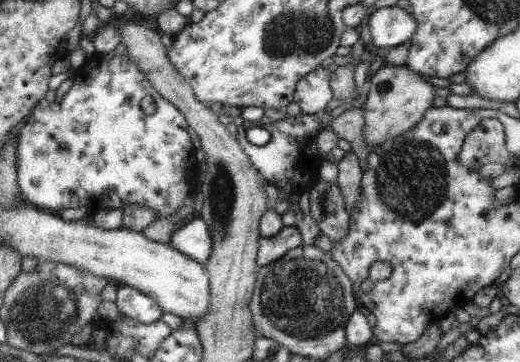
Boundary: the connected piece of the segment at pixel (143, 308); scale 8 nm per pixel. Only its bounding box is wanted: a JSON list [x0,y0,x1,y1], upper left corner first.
[116,286,162,324]

